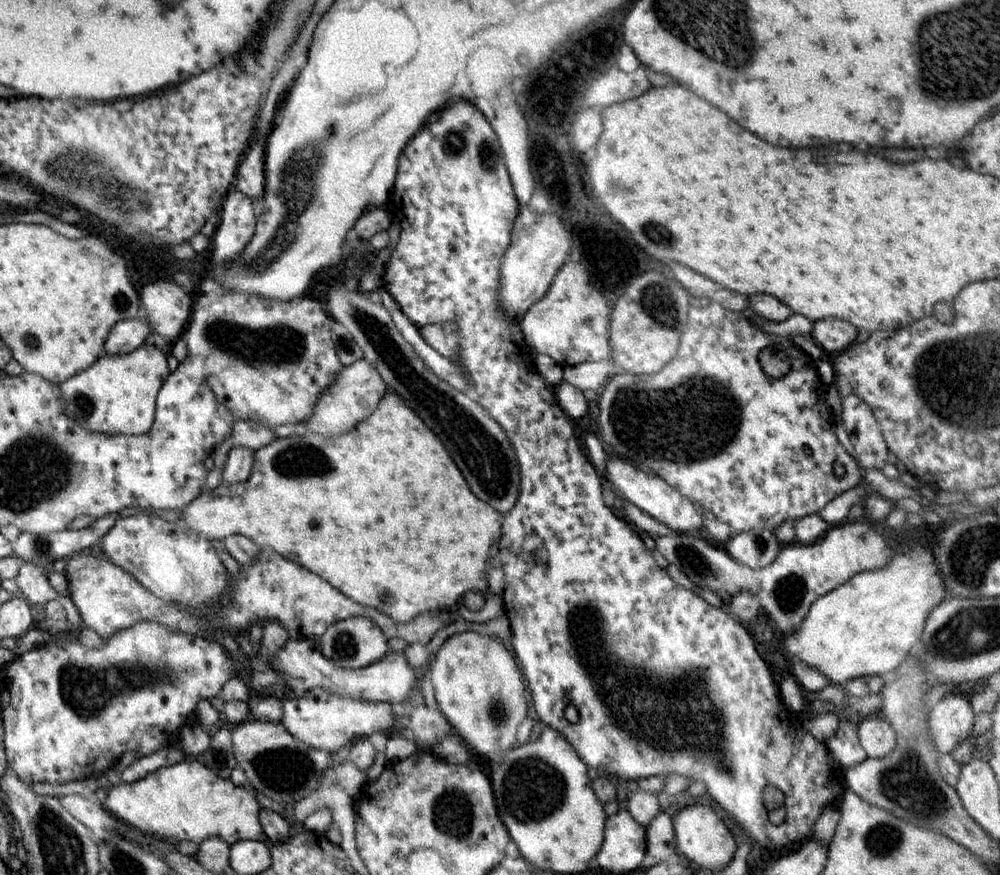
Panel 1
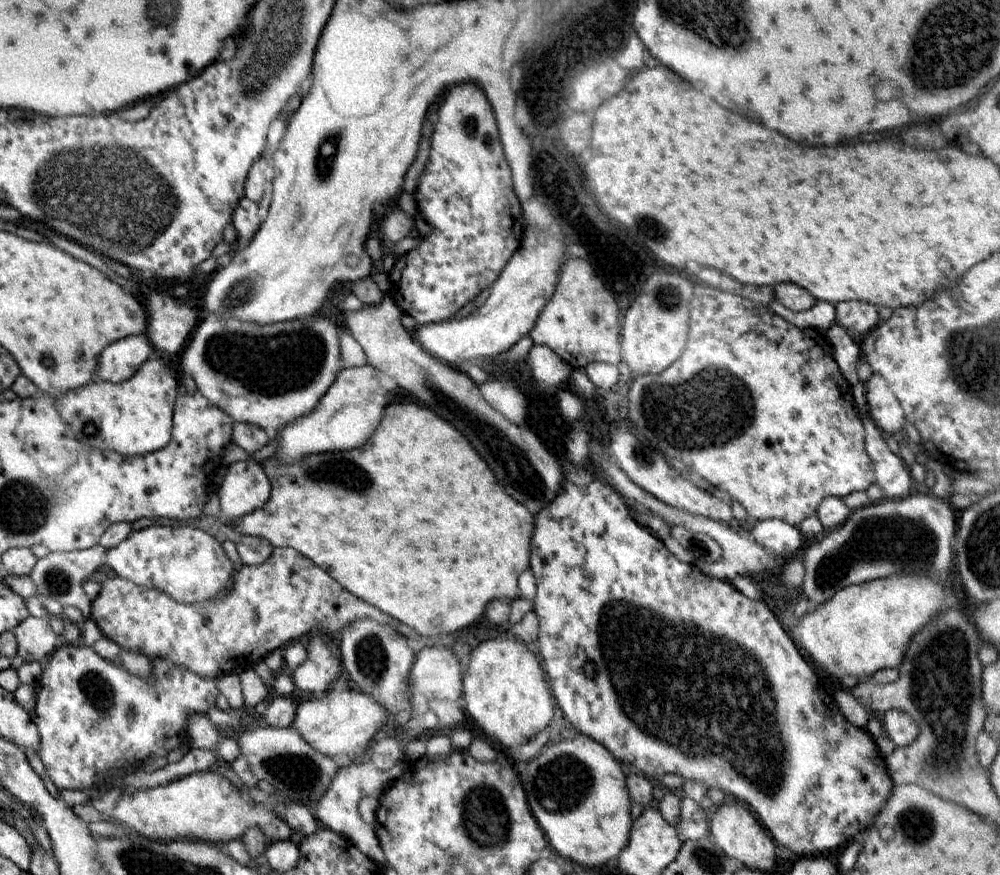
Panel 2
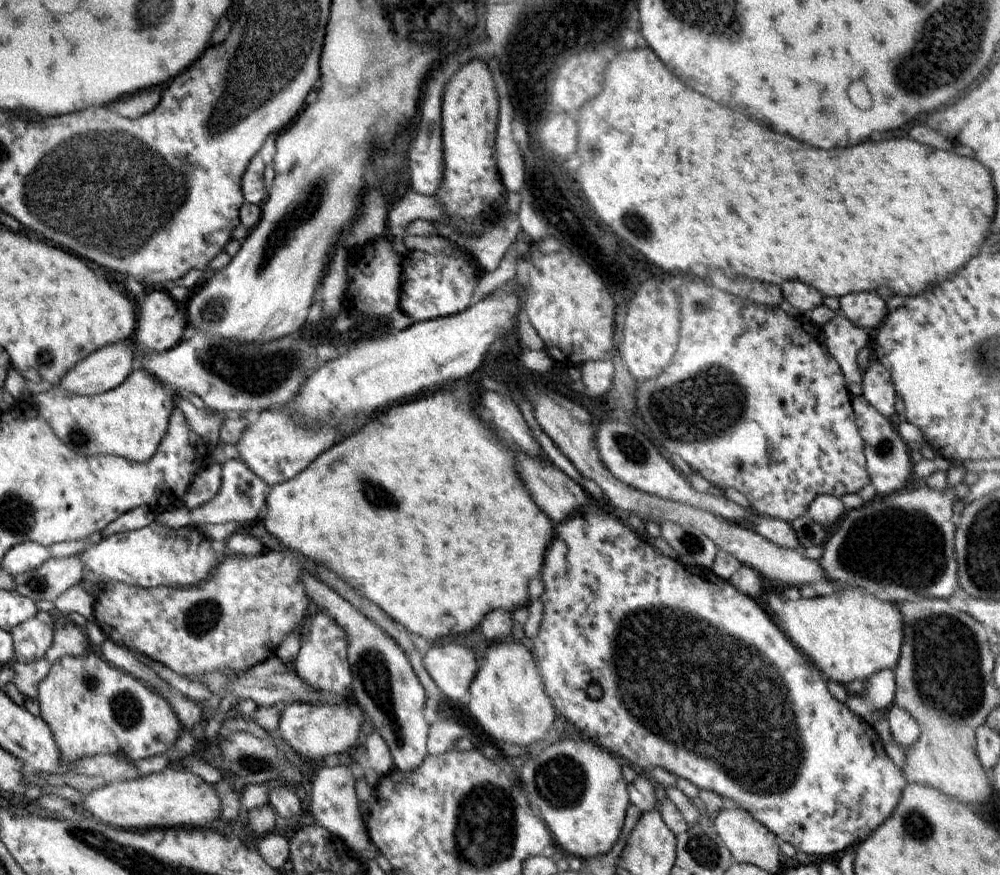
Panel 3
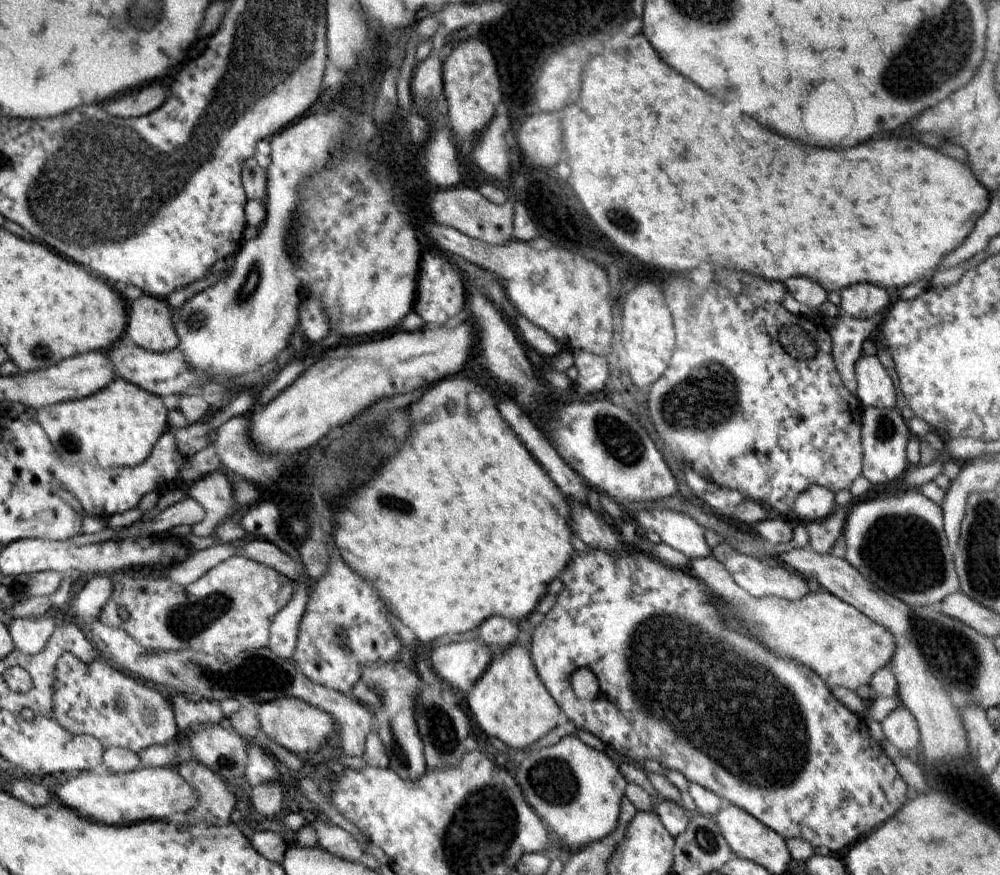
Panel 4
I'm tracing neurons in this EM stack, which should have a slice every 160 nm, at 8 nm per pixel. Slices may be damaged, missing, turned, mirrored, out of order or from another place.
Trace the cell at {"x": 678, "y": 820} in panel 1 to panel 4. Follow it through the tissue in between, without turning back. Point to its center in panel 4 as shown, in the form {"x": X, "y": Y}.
{"x": 749, "y": 839}

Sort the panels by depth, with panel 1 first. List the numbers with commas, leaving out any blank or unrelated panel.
1, 2, 3, 4

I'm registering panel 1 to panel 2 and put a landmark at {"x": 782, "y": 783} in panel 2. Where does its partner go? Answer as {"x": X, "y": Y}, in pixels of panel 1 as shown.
{"x": 751, "y": 791}

